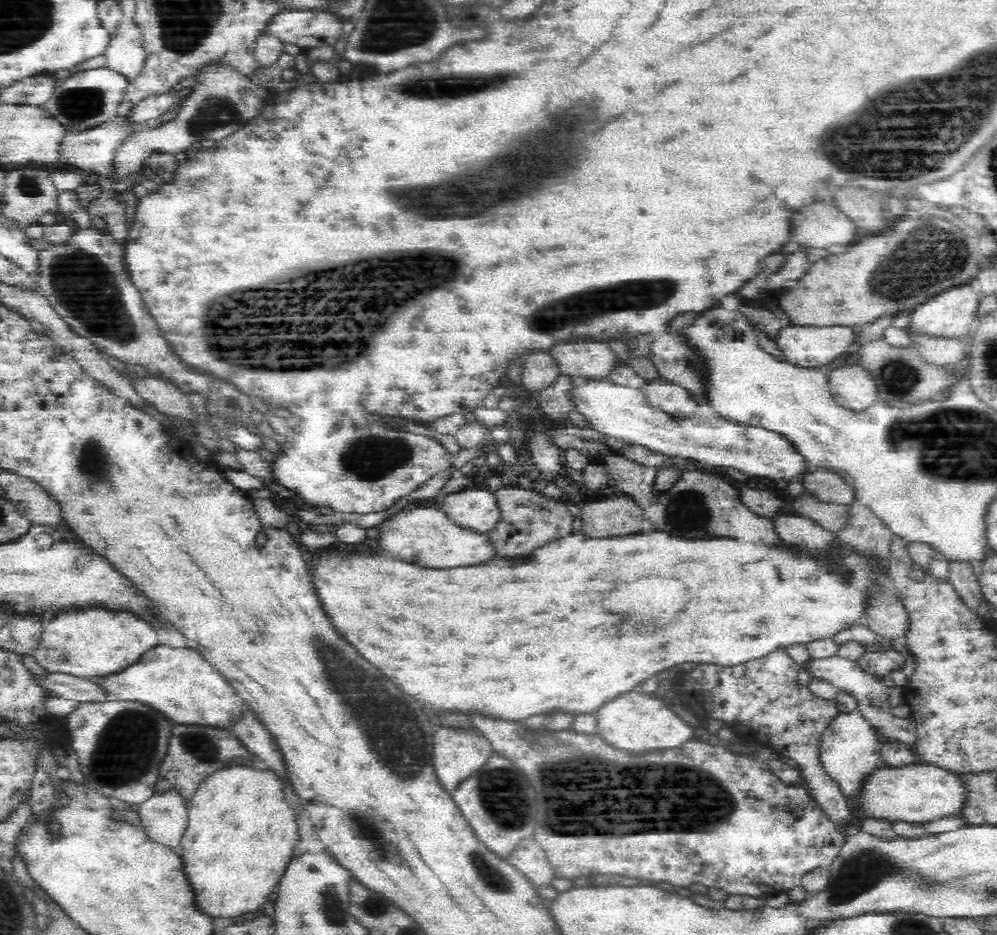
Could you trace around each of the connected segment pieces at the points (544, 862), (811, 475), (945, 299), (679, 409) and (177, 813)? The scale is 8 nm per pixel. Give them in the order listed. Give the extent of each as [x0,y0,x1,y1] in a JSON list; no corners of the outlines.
[[506,843,554,888],[796,466,854,505],[905,283,981,338],[641,381,698,418],[134,792,187,850]]

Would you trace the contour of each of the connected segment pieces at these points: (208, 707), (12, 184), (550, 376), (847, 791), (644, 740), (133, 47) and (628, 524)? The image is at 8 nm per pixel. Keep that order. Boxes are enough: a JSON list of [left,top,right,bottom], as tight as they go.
[[94,645,248,732],[2,162,59,228],[521,352,562,394],[819,713,881,799],[594,689,694,752],[104,18,143,82],[581,496,654,538]]

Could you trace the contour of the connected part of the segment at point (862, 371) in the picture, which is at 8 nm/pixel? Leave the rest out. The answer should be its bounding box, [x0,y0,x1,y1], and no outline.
[826,364,880,410]

